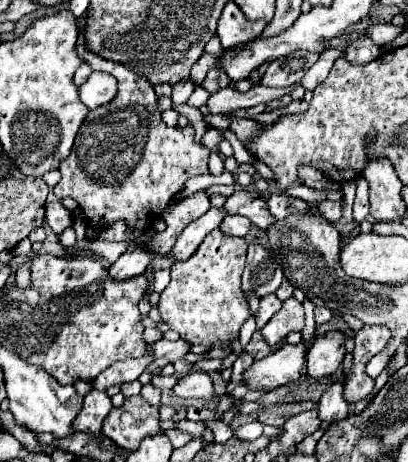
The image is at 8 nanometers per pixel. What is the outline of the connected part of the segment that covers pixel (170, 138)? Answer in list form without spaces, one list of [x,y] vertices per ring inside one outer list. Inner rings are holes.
[[[79,36],[77,44],[79,44],[77,52],[79,52],[81,60],[89,62],[91,68],[109,72],[111,76],[117,78],[119,94],[113,102],[109,102],[101,108],[95,108],[87,114],[85,124],[79,128],[79,134],[75,138],[69,158],[61,160],[61,166],[59,166],[61,180],[53,188],[53,192],[57,198],[65,198],[65,196],[75,198],[87,226],[93,230],[97,230],[97,228],[105,230],[119,220],[125,222],[129,230],[149,230],[161,218],[167,204],[171,204],[173,196],[181,192],[183,184],[191,176],[201,176],[201,174],[209,172],[207,164],[209,164],[211,152],[209,152],[209,148],[193,142],[191,124],[187,124],[183,128],[173,128],[161,120],[161,110],[157,106],[155,88],[143,76],[135,74],[133,70],[125,68],[123,64],[113,64],[109,60],[101,60],[99,56],[93,56],[85,48],[83,36]]]

